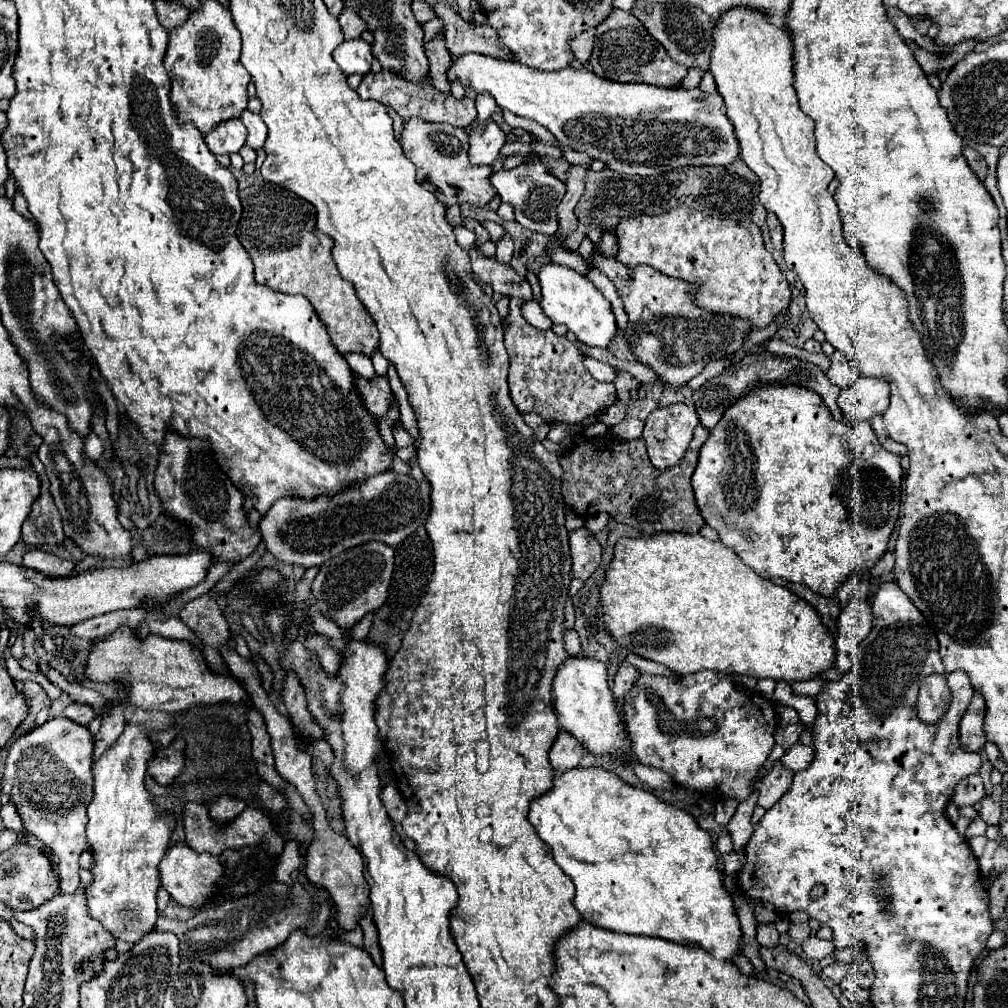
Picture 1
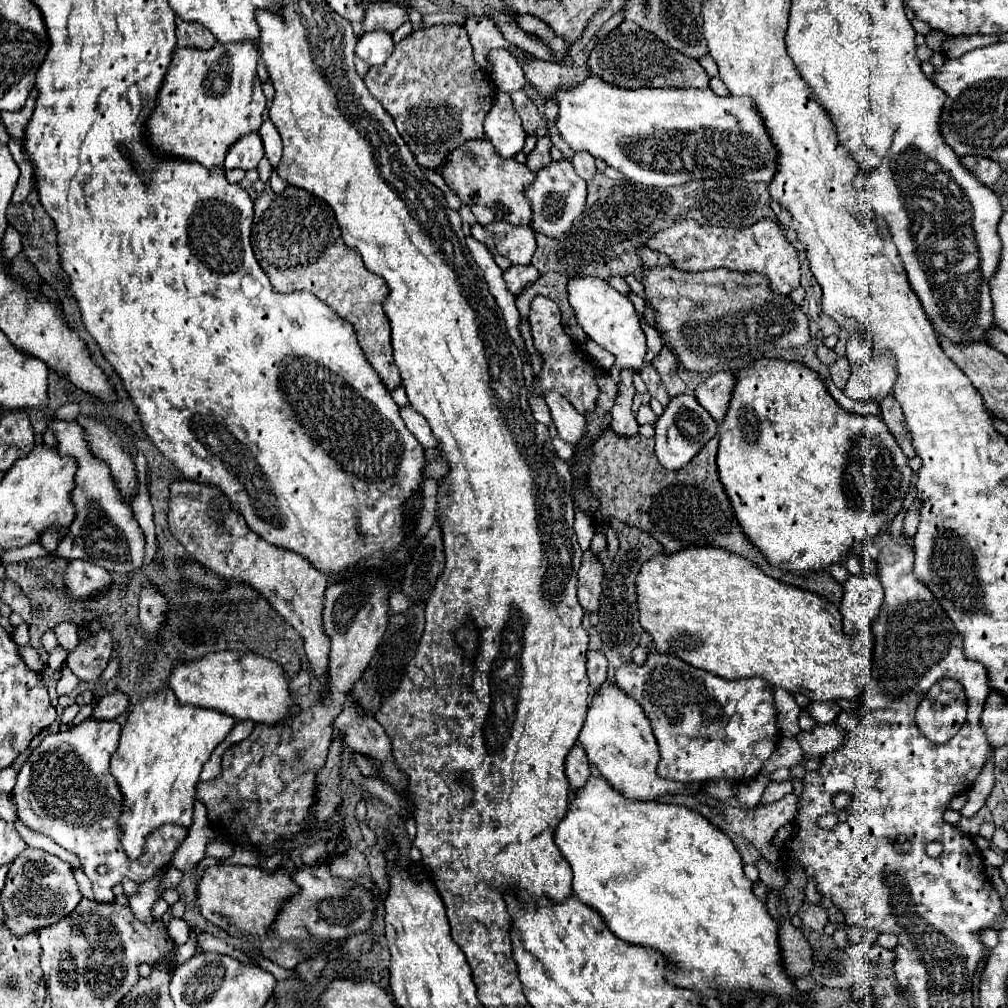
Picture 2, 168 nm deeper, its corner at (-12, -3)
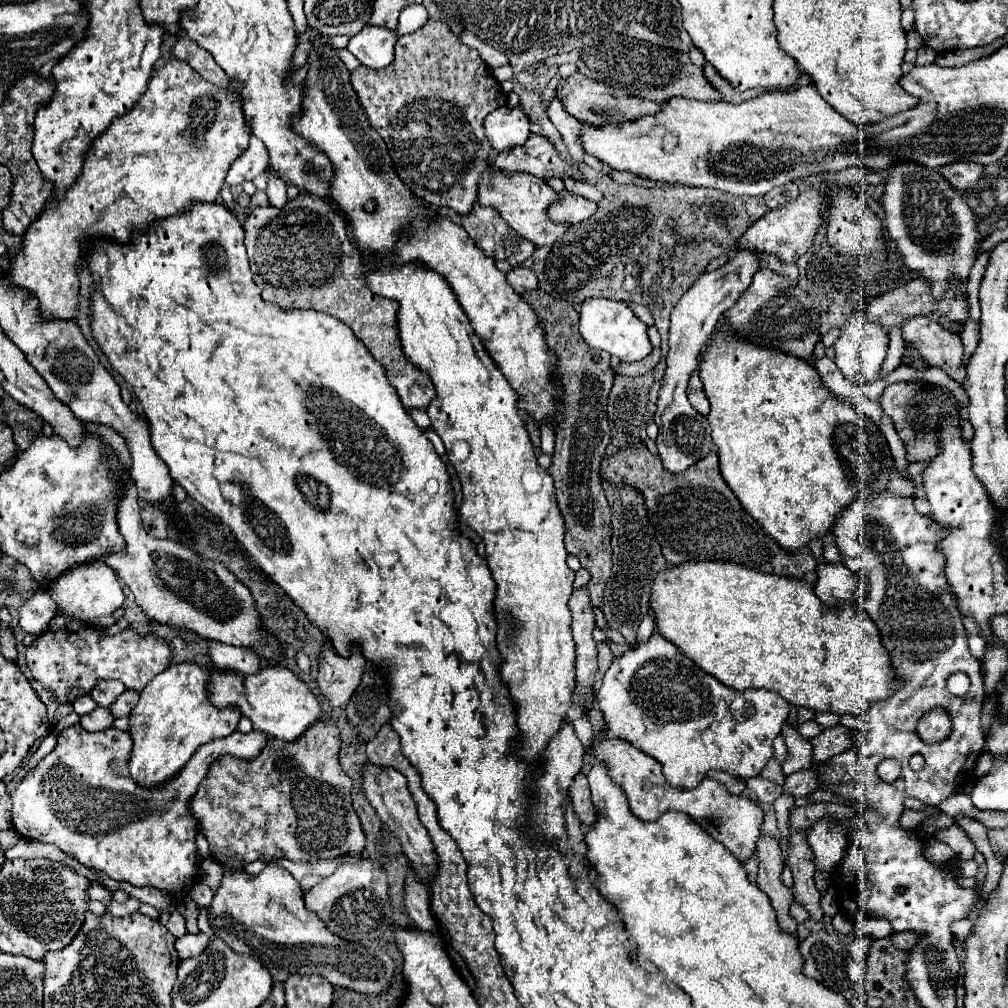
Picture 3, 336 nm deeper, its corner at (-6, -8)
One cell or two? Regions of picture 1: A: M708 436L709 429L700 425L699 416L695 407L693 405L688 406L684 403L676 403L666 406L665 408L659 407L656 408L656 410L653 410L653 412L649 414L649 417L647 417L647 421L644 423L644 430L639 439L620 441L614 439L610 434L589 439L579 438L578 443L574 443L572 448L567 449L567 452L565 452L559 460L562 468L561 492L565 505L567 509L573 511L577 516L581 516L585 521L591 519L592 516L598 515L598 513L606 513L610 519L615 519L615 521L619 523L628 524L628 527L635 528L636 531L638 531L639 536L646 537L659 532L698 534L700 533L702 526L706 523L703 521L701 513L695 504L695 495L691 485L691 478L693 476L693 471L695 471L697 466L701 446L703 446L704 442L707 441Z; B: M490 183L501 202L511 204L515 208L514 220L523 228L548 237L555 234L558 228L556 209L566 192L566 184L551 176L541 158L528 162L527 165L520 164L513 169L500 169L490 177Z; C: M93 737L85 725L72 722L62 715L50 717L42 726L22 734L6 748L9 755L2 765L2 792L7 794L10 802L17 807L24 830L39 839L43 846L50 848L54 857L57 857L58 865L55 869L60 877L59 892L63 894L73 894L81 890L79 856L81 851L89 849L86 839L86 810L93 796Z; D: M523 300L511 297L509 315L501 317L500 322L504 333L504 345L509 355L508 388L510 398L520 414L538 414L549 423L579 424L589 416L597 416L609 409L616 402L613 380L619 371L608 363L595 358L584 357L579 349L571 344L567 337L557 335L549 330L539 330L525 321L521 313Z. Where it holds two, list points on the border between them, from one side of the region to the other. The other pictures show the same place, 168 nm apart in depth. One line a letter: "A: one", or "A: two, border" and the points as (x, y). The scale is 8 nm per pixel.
A: two, border (700, 425), (694, 429), (682, 457), (673, 466), (662, 469), (648, 459), (640, 436)
B: one
C: one
D: two, border (584, 357), (582, 364), (597, 380), (610, 381), (612, 383)

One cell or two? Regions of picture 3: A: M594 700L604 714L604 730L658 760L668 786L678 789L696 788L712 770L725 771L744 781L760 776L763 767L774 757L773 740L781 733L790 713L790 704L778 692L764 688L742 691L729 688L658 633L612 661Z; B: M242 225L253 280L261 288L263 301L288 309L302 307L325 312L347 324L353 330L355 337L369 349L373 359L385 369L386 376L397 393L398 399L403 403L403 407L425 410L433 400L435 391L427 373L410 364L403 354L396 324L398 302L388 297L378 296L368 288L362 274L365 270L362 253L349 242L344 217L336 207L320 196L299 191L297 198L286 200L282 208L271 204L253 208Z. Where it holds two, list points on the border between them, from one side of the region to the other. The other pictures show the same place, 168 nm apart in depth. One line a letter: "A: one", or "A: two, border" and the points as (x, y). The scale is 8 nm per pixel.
A: one
B: one

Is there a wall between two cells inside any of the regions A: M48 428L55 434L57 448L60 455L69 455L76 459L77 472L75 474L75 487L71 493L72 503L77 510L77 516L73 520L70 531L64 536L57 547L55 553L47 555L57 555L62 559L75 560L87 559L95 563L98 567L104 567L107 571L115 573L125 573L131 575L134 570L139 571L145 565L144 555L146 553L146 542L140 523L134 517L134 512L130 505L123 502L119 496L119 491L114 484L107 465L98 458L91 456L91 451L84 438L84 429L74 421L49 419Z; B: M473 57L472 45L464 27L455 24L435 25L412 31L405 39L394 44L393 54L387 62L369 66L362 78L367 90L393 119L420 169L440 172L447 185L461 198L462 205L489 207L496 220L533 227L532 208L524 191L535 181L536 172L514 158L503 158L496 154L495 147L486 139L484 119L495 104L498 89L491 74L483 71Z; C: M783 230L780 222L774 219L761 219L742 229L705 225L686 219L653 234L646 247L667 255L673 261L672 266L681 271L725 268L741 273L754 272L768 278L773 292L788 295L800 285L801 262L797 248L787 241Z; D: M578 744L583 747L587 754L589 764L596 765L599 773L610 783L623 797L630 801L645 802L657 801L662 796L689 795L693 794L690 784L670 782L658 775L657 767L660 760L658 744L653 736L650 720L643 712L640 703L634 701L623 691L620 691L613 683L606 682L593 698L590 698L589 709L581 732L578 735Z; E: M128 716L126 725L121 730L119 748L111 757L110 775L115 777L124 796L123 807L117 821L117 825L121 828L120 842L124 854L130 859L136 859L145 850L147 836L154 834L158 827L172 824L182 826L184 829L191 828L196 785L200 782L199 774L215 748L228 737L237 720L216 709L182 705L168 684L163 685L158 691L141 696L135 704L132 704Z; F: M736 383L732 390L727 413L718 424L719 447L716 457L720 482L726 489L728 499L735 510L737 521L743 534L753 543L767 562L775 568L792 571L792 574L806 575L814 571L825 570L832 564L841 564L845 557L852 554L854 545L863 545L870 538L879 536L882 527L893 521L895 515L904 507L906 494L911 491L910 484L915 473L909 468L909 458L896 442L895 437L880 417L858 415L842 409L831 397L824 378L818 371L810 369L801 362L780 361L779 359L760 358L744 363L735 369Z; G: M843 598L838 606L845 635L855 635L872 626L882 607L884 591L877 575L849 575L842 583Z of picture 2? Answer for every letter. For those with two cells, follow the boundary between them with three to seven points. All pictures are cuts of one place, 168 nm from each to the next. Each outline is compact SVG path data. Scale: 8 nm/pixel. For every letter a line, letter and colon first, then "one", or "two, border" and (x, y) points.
A: one
B: two, border (485, 138), (467, 140), (459, 148), (454, 149), (447, 156), (440, 172)
C: one
D: one
E: one
F: one
G: one

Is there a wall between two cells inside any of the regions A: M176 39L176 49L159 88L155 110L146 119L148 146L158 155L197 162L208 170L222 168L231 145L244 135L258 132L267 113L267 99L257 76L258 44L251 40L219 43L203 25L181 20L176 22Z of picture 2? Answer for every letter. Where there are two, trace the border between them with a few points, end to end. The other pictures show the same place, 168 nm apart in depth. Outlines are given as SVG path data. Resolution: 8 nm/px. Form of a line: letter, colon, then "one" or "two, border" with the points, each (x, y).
A: two, border (217, 42), (209, 49), (190, 46), (179, 46), (176, 48)

